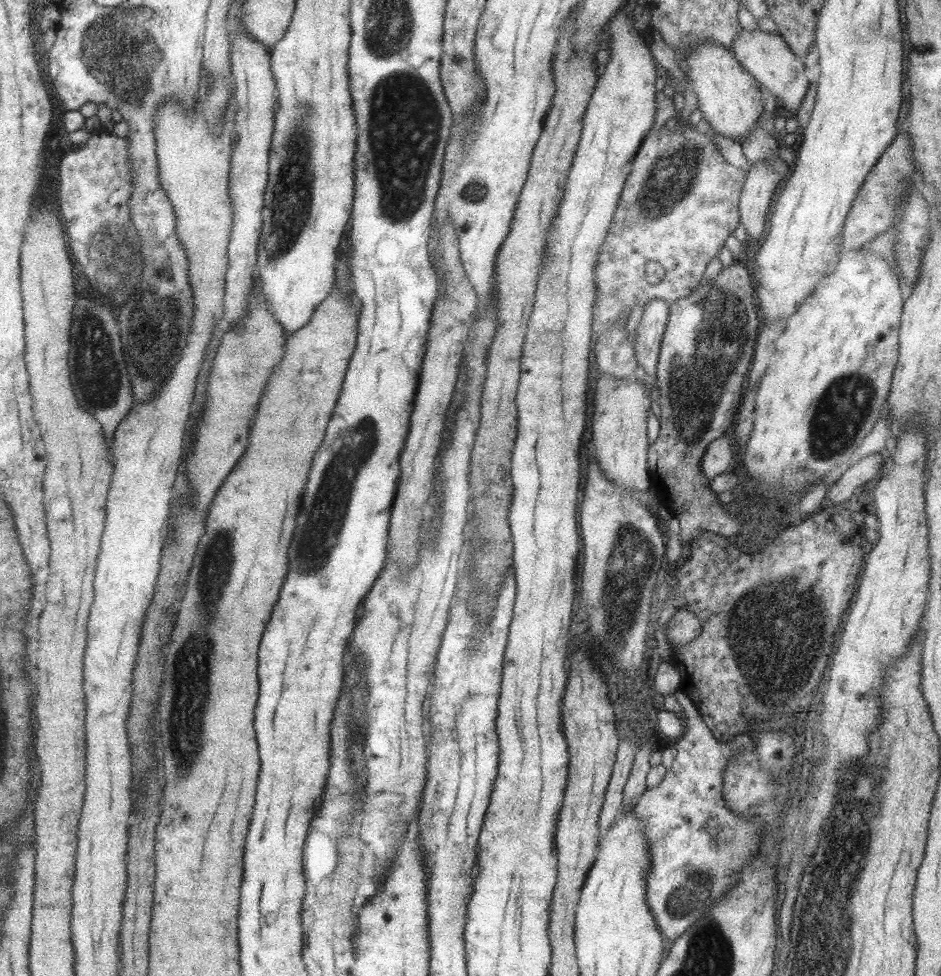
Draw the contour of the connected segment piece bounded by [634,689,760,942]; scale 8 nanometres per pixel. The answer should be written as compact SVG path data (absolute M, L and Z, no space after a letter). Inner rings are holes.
M677 689L673 696L680 707L684 709L684 725L688 729L677 738L677 755L672 766L659 786L646 789L640 800L634 807L634 815L642 819L642 831L650 845L650 872L646 876L647 904L649 904L654 919L657 920L662 935L667 936L674 942L678 936L682 936L691 925L705 916L718 901L726 897L728 890L736 886L738 874L750 860L758 854L758 840L760 829L758 823L738 817L732 809L724 803L724 791L722 780L724 772L728 768L728 762L732 756L739 753L751 752L754 741L748 733L736 735L732 739L721 741L713 735L712 730L704 722L696 704L685 692Z

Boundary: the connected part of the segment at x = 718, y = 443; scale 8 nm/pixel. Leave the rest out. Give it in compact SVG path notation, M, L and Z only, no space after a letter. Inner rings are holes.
M729 430L708 446L704 457L700 460L705 478L714 479L732 468L735 445L736 440L733 438L732 430Z

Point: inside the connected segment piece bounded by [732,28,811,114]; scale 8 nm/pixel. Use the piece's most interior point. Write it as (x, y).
(770, 61)

